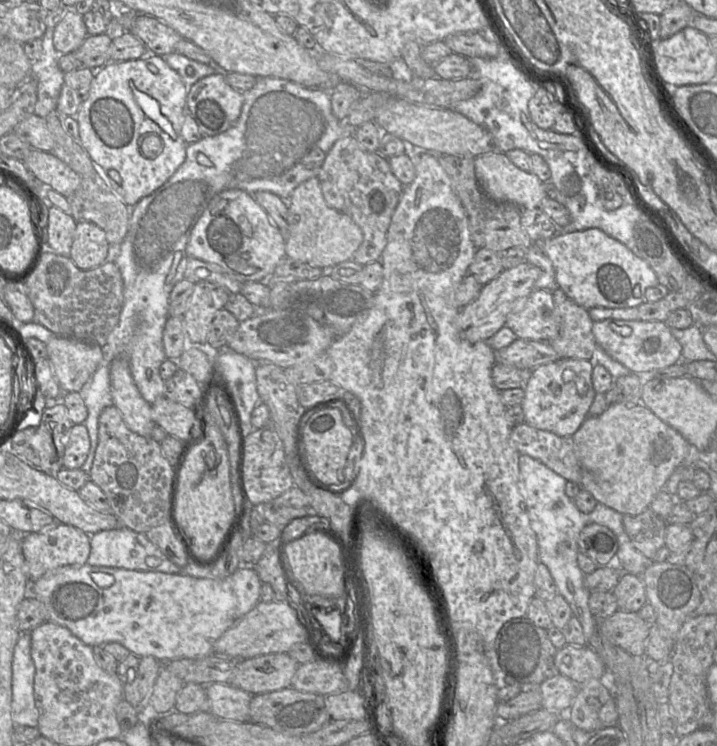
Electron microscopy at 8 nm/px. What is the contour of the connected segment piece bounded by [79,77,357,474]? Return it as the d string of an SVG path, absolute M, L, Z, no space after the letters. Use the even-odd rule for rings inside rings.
M257 77L255 85L243 96L241 114L232 127L218 135L203 136L198 142L187 144L186 159L174 175L154 193L131 207L129 229L115 260L123 278L123 306L119 321L101 343L102 361L79 391L88 412L84 425L90 438L90 450L81 467L88 474L98 445L99 416L104 408L113 405L109 373L111 361L117 356L127 356L135 385L149 404L164 396L165 381L160 376L160 366L166 359L162 338L169 317L169 296L174 286L184 279L190 235L211 200L224 190L240 189L250 195L268 191L287 201L301 183L318 178L325 158L337 140L355 135L357 127L333 114L331 91L309 88L287 79Z

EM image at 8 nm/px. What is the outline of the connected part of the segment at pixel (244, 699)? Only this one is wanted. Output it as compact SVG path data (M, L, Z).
M211 683L206 685L210 712L219 720L233 722L250 721L252 695L232 684Z

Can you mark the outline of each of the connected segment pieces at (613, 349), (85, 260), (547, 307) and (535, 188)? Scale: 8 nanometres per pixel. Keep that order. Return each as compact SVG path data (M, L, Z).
M616 320L596 321L592 333L599 345L610 357L636 374L666 368L682 360L682 346L662 321Z
M78 222L70 259L81 270L95 269L108 261L109 242L105 232L91 222Z
M534 289L508 315L506 324L518 339L551 341L558 336L560 316L552 292Z
M498 150L477 156L474 160L474 168L479 186L495 201L513 203L521 209L536 209L547 197L544 183L536 175L521 170L508 159L505 153Z

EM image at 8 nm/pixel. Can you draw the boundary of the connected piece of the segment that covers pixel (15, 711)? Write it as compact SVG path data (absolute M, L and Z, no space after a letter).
M30 632L21 633L12 660L11 717L14 725L38 728L34 698L35 665L31 658Z

